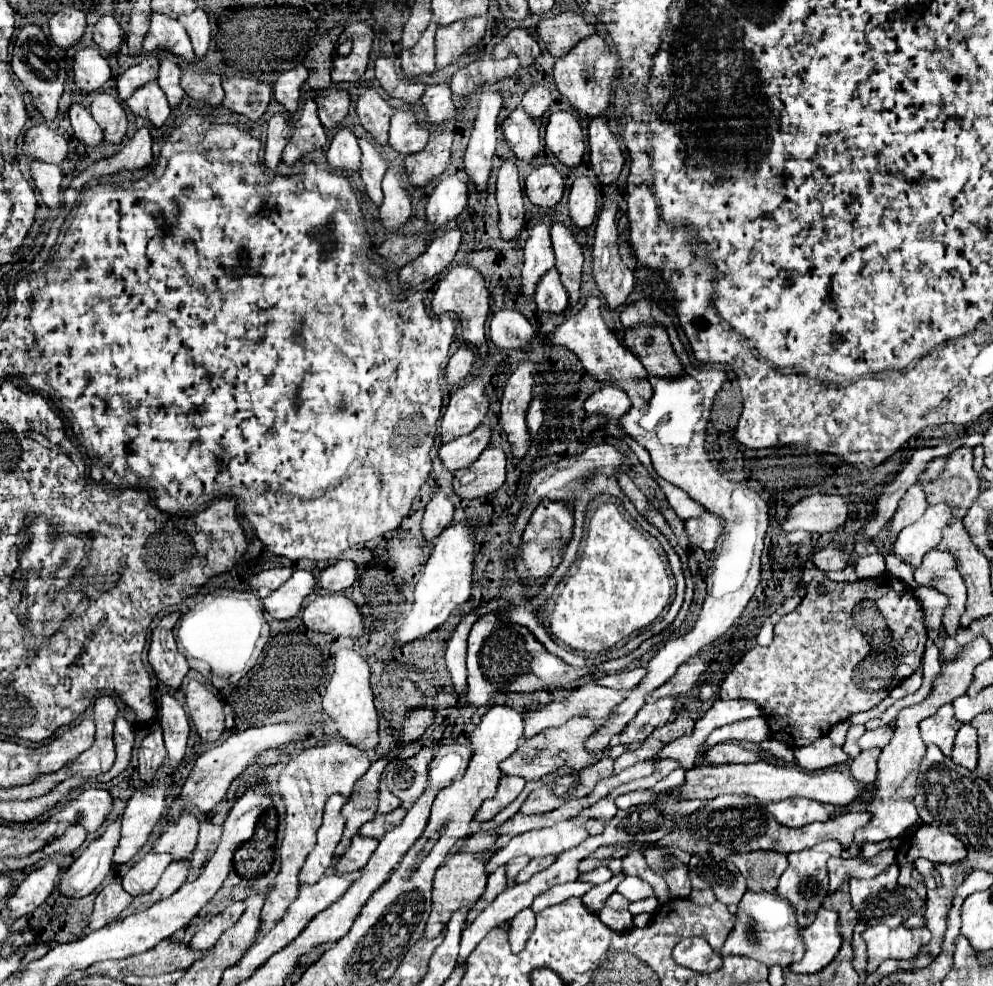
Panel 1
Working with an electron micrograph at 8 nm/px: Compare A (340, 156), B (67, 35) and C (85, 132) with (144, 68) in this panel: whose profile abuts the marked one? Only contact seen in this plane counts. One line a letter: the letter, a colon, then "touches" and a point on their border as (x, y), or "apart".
A: apart
B: apart
C: apart

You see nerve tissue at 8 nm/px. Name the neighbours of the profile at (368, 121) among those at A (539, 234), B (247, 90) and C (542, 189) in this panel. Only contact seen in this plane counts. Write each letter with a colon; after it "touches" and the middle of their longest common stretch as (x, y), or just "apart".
A: apart
B: apart
C: apart

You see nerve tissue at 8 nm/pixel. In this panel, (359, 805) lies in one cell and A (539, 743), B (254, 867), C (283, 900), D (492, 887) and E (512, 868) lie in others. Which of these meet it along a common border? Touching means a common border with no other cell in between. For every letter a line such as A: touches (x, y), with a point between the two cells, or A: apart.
A: apart
B: apart
C: touches (360, 777)
D: apart
E: apart

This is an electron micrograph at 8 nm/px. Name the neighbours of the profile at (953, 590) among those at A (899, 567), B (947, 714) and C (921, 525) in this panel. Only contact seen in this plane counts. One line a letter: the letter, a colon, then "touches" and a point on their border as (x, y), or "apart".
A: touches (913, 578)
B: apart
C: touches (924, 557)

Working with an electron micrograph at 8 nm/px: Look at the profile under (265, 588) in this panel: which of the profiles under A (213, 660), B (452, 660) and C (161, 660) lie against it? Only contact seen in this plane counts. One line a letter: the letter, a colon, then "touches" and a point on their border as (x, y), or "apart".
A: touches (258, 594)
B: apart
C: apart

